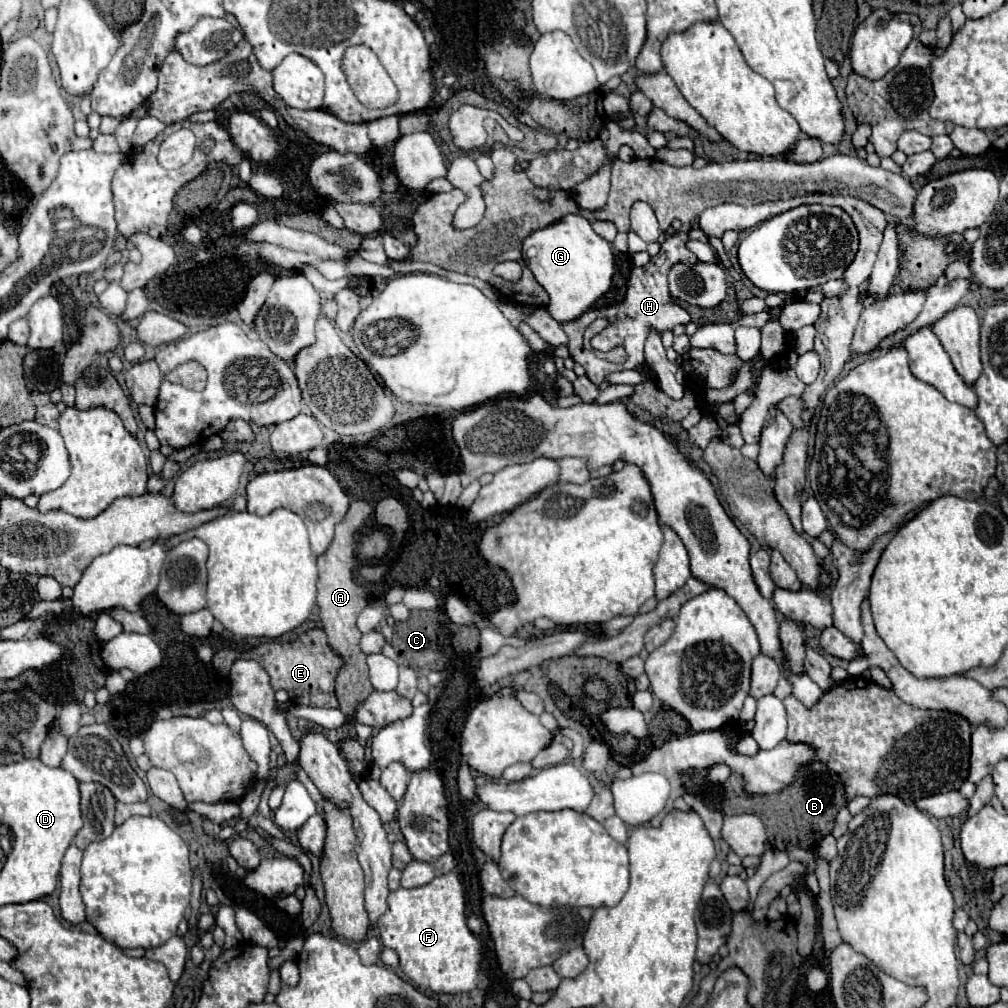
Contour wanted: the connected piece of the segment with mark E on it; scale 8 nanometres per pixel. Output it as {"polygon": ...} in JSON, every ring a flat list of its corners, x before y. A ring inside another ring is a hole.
{"polygon":[[313,628,291,642,265,642,245,654,247,658,257,660,271,676,275,690,287,690,293,704,317,706,317,708,335,708,335,676,341,666,341,658,329,648,327,636,321,628]]}

